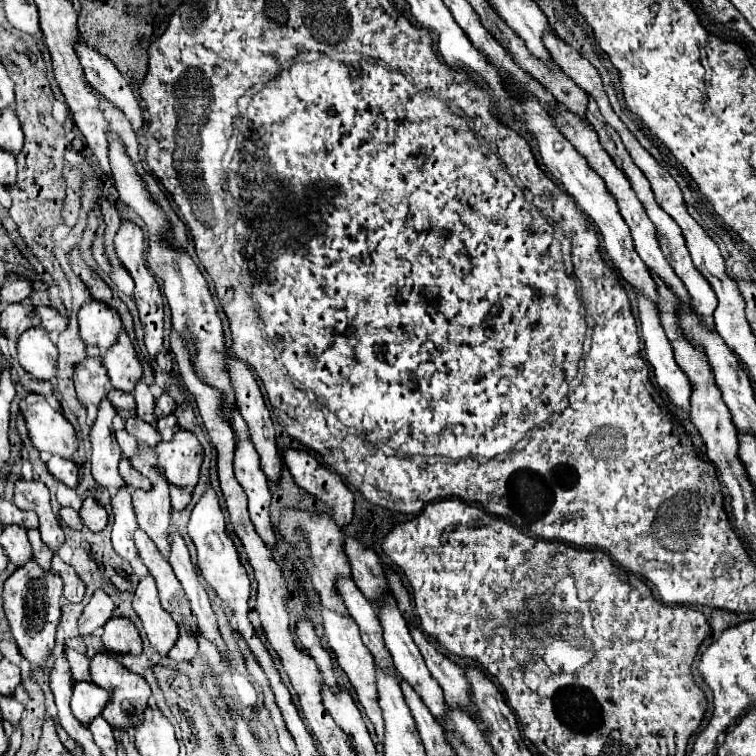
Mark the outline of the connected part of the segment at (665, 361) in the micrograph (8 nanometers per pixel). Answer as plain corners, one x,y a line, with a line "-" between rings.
641,302
639,320
641,320
641,334
645,340
645,356
653,366
657,384
667,392
675,408
685,410
689,414
691,392
693,392
691,382
673,358
673,348
659,322
659,314
655,314
655,306
647,306
647,302

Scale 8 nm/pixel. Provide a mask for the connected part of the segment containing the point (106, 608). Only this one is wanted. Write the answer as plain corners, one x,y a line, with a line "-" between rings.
95,590
93,598
85,606
81,618
79,618
79,634
91,634
97,628
101,628
109,618
113,616
113,602
103,590

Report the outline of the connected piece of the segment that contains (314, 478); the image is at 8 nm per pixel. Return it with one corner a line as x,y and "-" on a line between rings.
283,448
283,462
289,468
295,482
309,494
315,494
319,500
327,502
333,510
333,518
337,526
347,526
353,518
353,494
343,484
343,480
321,466
311,454
305,450

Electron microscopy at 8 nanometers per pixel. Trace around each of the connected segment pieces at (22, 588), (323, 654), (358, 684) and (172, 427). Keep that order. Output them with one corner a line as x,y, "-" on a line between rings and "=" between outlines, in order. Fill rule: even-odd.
35,560
27,562
27,566
17,568
5,580
3,610
9,620
13,638
21,650
21,656
25,660
29,660
31,670
41,668
49,660
51,650
55,646
55,628
61,618
61,604
59,604
61,594
63,594
61,578
53,572
43,574
43,570
39,570
39,566
35,566
=
299,620
297,622
297,634
301,644
307,648
307,654
317,662
317,666
323,670
327,684
331,684
333,688
339,684
339,678
333,674
333,666
331,666
331,656
329,652
321,646
321,640
317,638
311,620
=
321,606
321,620
323,620
323,634
325,634
325,640
331,648
331,652
335,654
337,658
337,664
339,668
347,674
349,682
353,684
355,692
357,692
357,698
361,702
361,706
365,708
365,714
367,718
373,722
375,730
377,730
377,736
379,740
383,742
383,718
381,718
381,710
379,710
379,704
377,704
377,690
375,690
375,662
373,662
373,656
371,652
363,646
361,638
359,638
359,630
355,626
355,620
351,616
341,616
337,612
331,612
329,608
=
169,414
165,418
159,418
157,424
155,424
155,428
159,430
159,434
161,434
163,440
171,440
173,434
175,434
175,430
177,430
177,420
175,420
173,414

